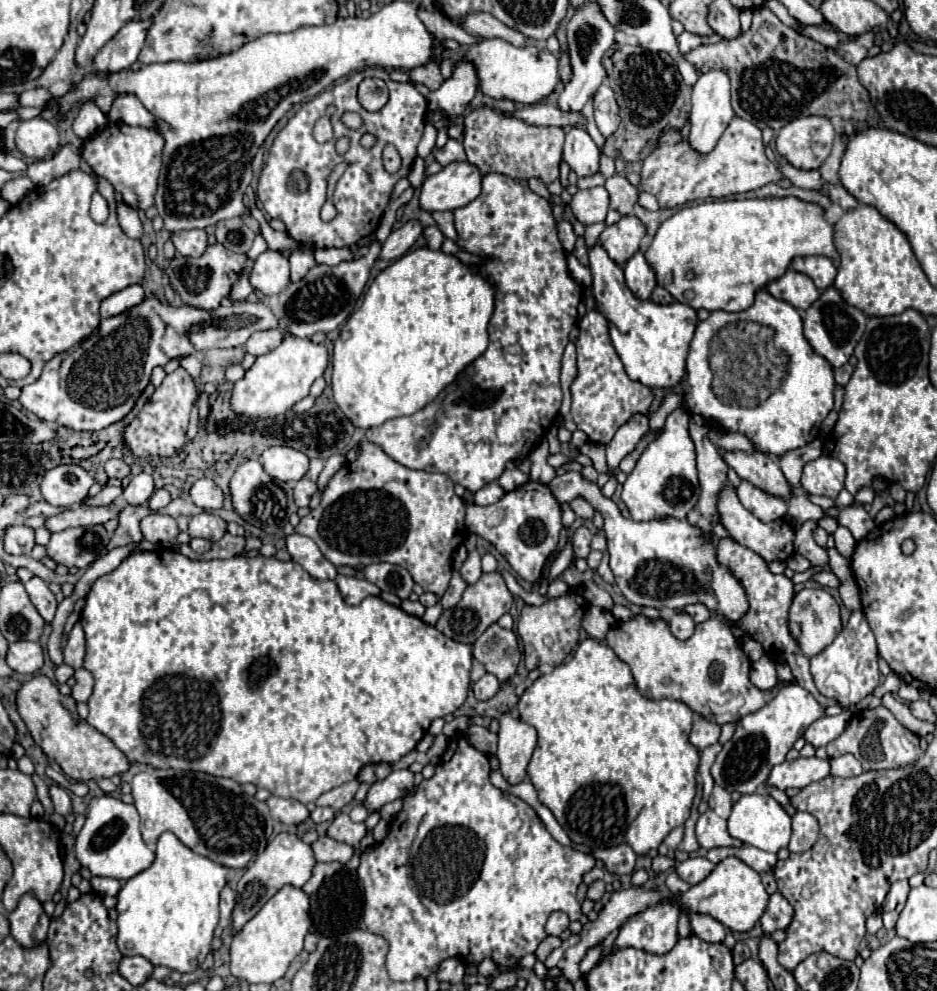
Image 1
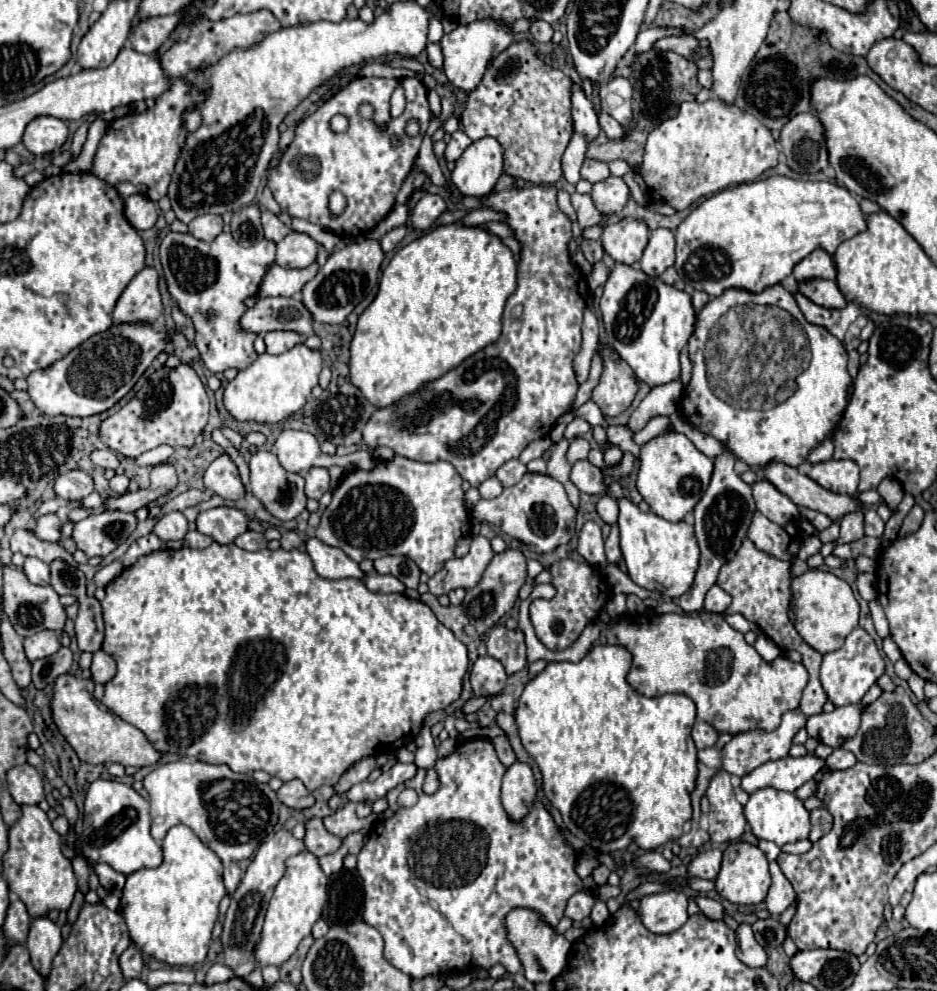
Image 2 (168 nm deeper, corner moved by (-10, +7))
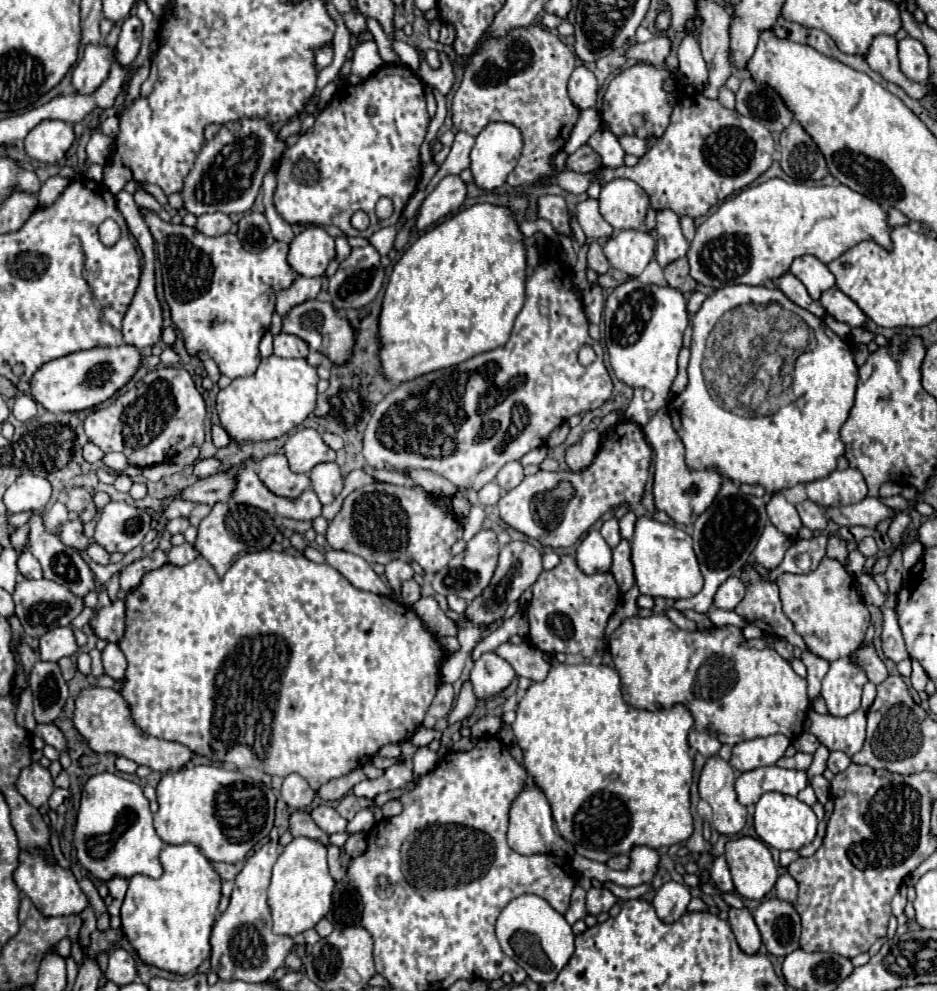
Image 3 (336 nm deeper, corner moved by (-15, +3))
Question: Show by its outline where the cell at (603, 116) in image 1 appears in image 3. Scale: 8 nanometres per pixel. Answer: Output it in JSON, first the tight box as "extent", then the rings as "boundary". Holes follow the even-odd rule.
{"extent":[600,64,680,138],"boundary":[[[634,64],[620,74],[616,74],[602,98],[602,108],[600,108],[600,120],[604,126],[614,134],[614,136],[640,136],[640,138],[658,138],[664,134],[670,114],[680,98],[678,92],[668,92],[664,90],[664,82],[670,78],[668,68],[656,68],[652,64]]]}

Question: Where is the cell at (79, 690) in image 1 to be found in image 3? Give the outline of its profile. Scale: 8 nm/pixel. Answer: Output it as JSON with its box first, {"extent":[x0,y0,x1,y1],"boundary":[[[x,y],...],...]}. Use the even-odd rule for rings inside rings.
{"extent":[102,642,126,680],"boundary":[[[110,642],[104,650],[102,650],[102,662],[104,662],[104,670],[108,676],[112,676],[114,680],[122,680],[124,672],[126,672],[126,656],[120,650],[118,642]]]}

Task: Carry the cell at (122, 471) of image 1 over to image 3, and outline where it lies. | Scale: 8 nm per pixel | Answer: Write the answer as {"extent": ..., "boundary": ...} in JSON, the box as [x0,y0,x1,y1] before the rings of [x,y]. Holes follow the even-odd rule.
{"extent":[82,442,104,464],"boundary":[[[88,442],[82,450],[84,450],[84,460],[88,460],[90,464],[100,462],[100,460],[102,460],[102,456],[104,456],[104,452],[102,452],[98,446],[94,446],[92,442]]]}

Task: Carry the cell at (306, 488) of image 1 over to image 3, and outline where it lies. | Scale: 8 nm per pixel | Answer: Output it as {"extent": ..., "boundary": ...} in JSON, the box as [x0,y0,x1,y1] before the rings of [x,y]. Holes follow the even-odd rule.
{"extent":[310,462,342,504],"boundary":[[[322,462],[316,464],[310,470],[310,480],[312,480],[312,488],[318,494],[322,504],[332,504],[332,500],[340,494],[342,490],[342,474],[340,474],[340,466],[336,462]]]}

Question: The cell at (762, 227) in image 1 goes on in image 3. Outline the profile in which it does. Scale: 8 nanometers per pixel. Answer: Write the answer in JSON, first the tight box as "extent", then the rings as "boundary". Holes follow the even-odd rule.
{"extent":[688,178,890,290],"boundary":[[[772,178],[734,194],[698,226],[688,252],[690,274],[714,290],[728,282],[758,286],[786,274],[792,260],[804,254],[830,264],[862,240],[872,240],[890,252],[890,230],[888,212],[844,184],[806,186]]]}

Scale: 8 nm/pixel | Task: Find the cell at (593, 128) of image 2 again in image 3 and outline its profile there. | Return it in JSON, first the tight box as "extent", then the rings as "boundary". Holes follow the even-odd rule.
{"extent":[568,66,598,110],"boundary":[[[586,66],[574,68],[574,72],[568,80],[568,94],[580,110],[596,106],[596,98],[598,98],[596,76]]]}

